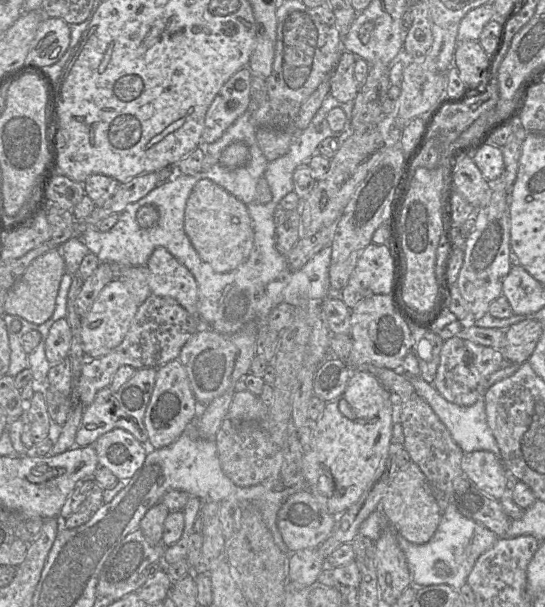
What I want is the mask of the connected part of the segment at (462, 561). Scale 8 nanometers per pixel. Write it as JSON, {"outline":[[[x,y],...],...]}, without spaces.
{"outline":[[[455,504],[442,512],[441,520],[432,539],[422,545],[409,542],[398,534],[400,548],[405,554],[415,587],[446,584],[459,591],[467,583],[477,559],[489,550],[499,537],[485,526],[464,517]]]}

